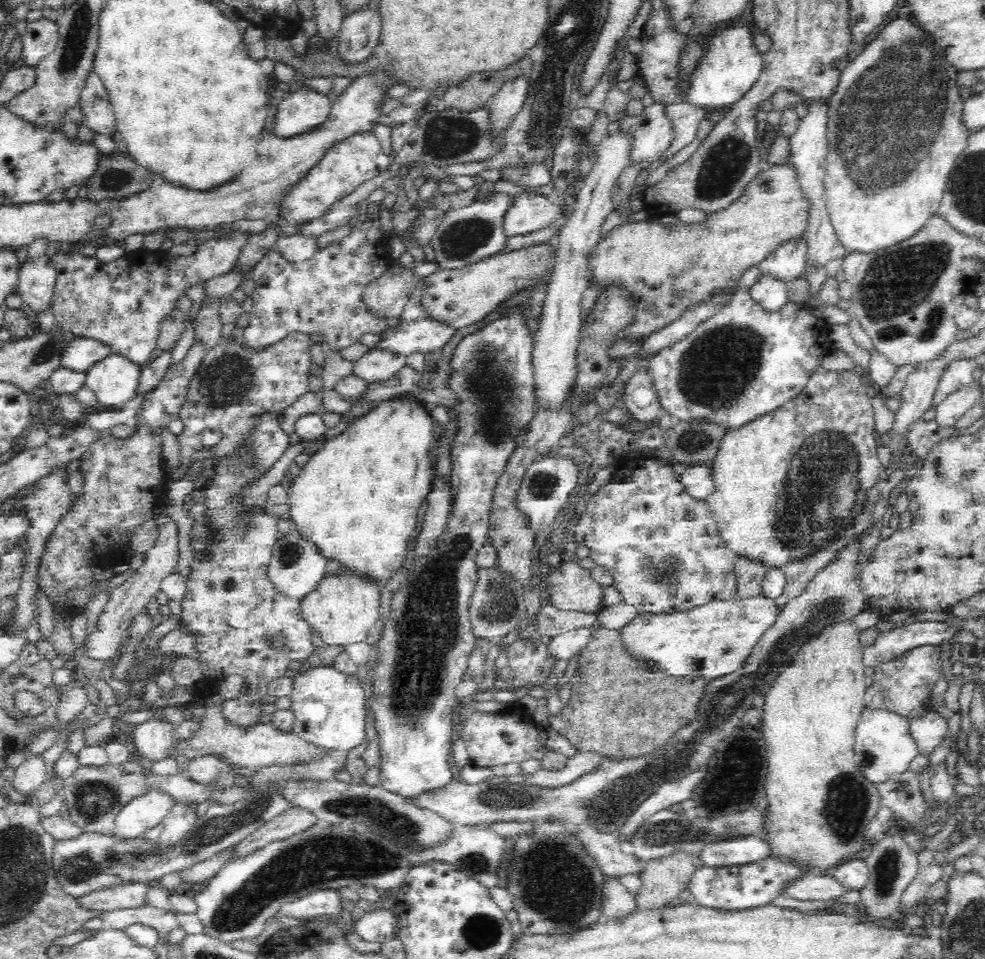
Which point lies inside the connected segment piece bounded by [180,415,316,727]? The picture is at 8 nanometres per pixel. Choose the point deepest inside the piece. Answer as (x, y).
(244, 627)

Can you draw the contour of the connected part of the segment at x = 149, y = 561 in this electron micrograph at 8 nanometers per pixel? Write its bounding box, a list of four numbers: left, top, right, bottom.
[79,521,182,660]

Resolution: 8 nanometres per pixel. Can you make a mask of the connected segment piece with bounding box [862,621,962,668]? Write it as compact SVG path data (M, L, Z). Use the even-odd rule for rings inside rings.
M916 621L902 627L889 629L879 634L872 646L863 647L863 665L874 668L876 665L902 657L908 650L919 646L939 646L952 641L960 634L962 626L950 626L946 622Z

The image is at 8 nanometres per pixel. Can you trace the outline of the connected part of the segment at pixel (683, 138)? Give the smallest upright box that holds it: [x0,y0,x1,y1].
[662,103,707,159]

